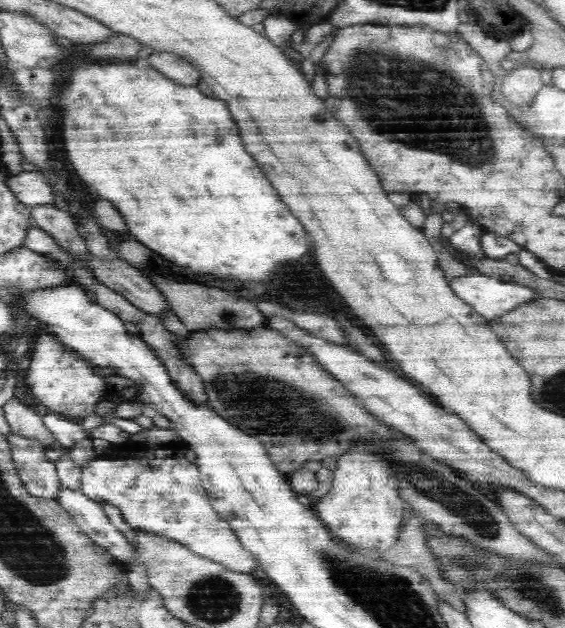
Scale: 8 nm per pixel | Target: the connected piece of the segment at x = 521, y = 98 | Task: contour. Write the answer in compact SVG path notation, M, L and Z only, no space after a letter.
M519 65L509 71L501 83L503 99L525 105L542 85L541 74L537 66Z

